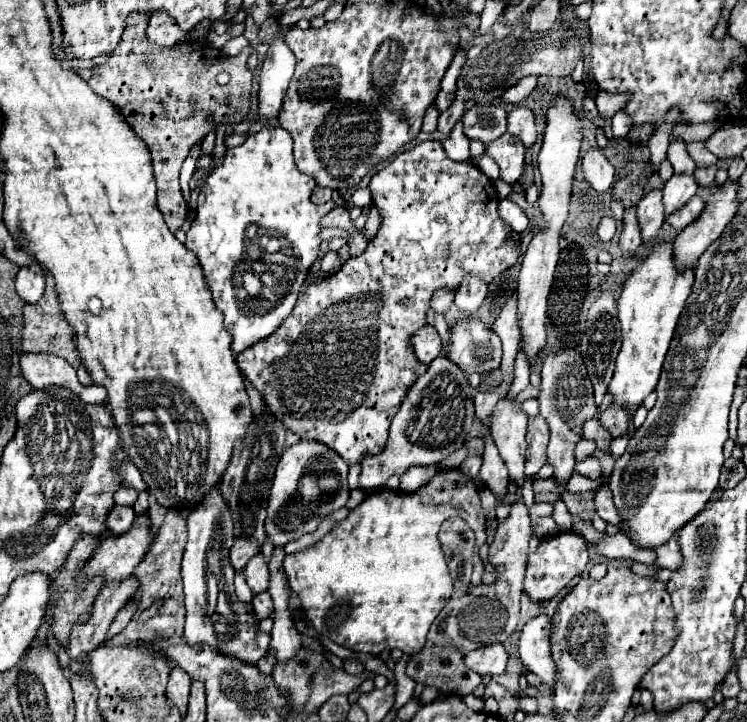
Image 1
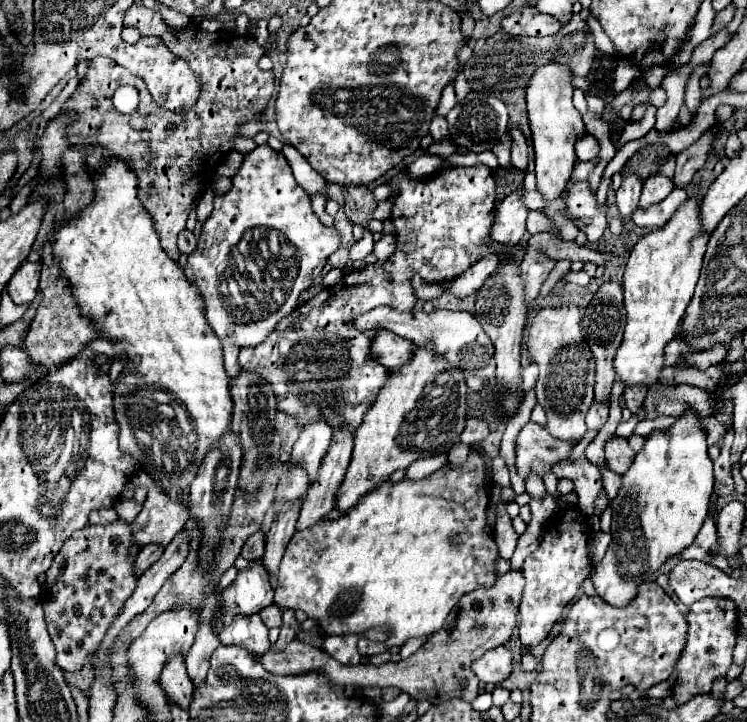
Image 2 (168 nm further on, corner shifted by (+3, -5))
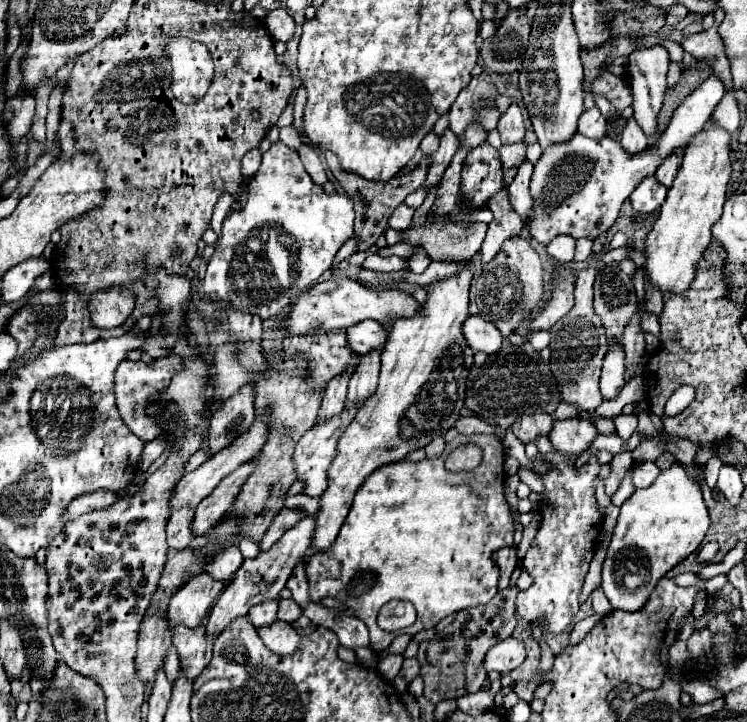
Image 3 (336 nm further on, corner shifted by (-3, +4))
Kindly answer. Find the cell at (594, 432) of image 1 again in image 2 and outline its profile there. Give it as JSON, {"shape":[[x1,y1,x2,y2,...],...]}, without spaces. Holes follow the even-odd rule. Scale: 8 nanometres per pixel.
{"shape":[[592,403,586,415,586,425,588,429,600,429,608,419,608,403]]}

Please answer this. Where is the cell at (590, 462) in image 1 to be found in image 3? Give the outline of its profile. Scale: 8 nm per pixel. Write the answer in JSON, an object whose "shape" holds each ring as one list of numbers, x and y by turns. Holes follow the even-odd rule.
{"shape":[[652,460,634,466,632,468,632,484,636,484,636,488,650,486,650,482,654,482,654,478,658,476,658,470,660,468]]}

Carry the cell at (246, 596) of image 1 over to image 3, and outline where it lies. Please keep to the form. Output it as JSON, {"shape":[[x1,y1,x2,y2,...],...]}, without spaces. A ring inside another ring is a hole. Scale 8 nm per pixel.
{"shape":[[230,546,230,550,224,550,224,554,220,554,218,558,214,558,214,562,210,562,210,566,206,566,206,572,222,582,230,582,230,578,234,578,236,570,242,566,244,556,238,550,238,546]]}

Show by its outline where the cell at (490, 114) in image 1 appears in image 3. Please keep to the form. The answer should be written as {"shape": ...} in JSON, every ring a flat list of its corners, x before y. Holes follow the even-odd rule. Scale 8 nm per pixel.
{"shape":[[482,76,472,78,450,108,450,128,454,134,462,136,472,124,482,126,486,132,494,130,502,116,496,106,498,96,500,92,494,82]]}

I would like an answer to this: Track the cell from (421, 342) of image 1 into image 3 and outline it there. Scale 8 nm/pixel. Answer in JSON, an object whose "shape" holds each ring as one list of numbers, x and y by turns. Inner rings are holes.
{"shape":[[366,320,360,326,354,326,348,330,350,348,358,354,368,354,370,350,382,350,388,340,388,330,374,320]]}

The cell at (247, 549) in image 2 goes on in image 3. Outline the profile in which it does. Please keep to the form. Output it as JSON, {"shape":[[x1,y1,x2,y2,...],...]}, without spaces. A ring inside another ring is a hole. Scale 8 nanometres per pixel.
{"shape":[[282,508,282,510,274,516,274,520,270,522,268,530,264,532,264,536,262,536,260,544,258,544,260,550,262,550,262,552,270,550,270,548,276,544,276,540,284,534,284,530,290,528,290,526,294,526,294,522,298,522,298,518,302,518,302,514,304,514,304,512,300,512,300,510]]}

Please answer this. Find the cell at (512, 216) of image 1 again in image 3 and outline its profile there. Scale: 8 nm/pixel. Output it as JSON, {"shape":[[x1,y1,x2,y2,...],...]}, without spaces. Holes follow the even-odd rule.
{"shape":[[526,160,522,162,522,166,518,168,518,174,514,178,514,182,508,186,510,192,510,204,514,208,516,214,520,214,520,218,526,222,528,218,532,218,532,208,534,208,534,198,530,194,530,176,532,176,532,162]]}

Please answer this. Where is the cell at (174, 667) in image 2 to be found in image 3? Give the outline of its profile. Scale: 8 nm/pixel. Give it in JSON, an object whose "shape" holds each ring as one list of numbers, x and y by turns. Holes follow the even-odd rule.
{"shape":[[176,626,172,642,180,658,182,674,188,680,196,680,212,658,212,644,206,646,206,638,202,638,202,626,194,630,186,626]]}

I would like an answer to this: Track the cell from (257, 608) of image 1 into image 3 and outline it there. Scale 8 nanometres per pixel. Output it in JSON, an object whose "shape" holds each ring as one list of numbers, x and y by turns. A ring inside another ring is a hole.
{"shape":[[284,598,278,600,278,620,294,622,300,614,302,614,302,610,300,610,300,606,292,598,290,600,284,600]]}

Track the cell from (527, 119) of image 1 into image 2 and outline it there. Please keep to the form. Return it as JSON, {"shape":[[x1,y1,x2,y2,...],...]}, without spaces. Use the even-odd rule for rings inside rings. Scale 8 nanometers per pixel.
{"shape":[[516,127,510,129,510,135,512,135,512,169,524,171,526,165,528,165,528,145,526,145,526,139,524,139,524,135]]}

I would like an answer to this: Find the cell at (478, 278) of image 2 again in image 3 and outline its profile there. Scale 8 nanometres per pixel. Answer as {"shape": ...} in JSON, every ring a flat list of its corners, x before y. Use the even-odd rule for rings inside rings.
{"shape":[[506,190,498,192,490,202,488,208,494,212,494,220,490,222,488,234,484,238,484,244,480,248,480,260,482,264,488,264,496,258,496,254,502,250,502,244,508,238,514,238,524,228,524,222,512,212,512,206,508,202]]}

